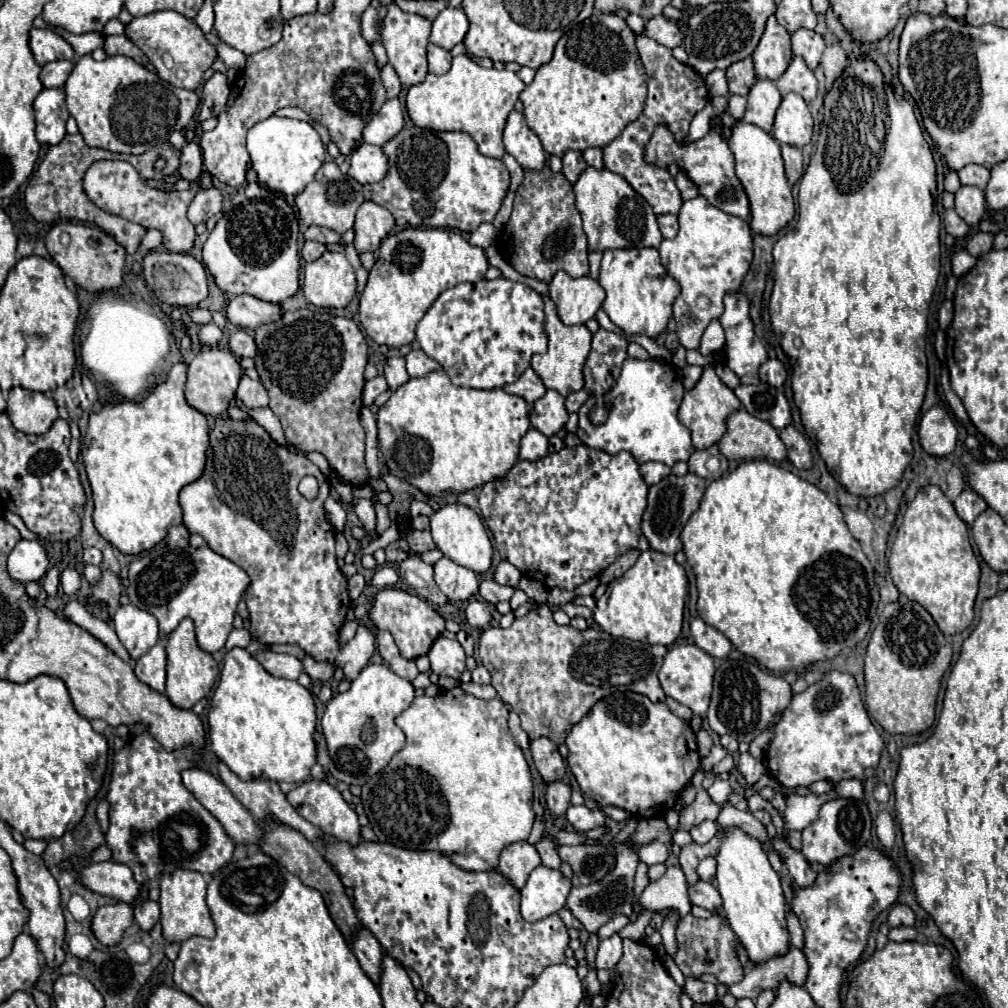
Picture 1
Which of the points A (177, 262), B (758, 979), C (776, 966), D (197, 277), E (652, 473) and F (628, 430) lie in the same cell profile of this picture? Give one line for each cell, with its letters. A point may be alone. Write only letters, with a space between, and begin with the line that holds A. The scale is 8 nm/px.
A D
B C
E
F

